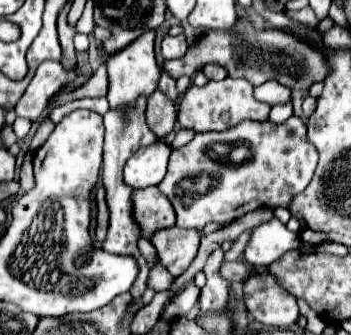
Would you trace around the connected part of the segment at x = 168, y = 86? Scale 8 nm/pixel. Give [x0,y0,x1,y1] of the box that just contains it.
[159,71,177,99]

